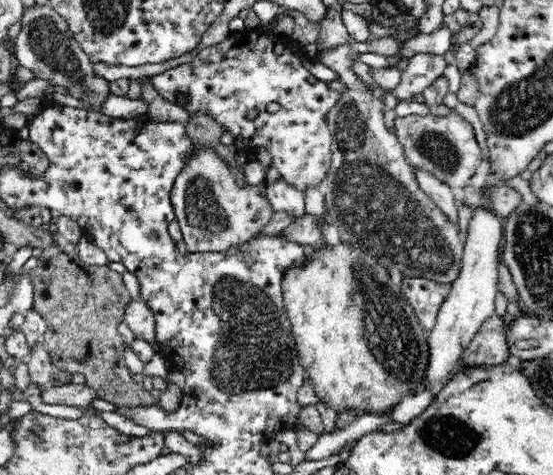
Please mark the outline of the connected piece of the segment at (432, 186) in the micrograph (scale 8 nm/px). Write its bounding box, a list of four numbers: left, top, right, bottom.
[412,167,461,231]

